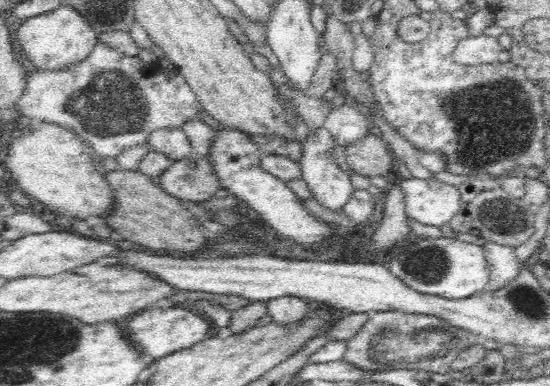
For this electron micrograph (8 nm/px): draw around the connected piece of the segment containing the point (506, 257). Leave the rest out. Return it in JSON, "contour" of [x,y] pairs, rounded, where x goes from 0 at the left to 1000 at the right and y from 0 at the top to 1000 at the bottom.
{"contour":[[[884,627],[875,640],[885,684],[889,684],[889,699],[893,699],[889,733],[882,738],[878,756],[896,756],[916,744],[927,725],[940,718],[942,707],[956,689],[945,681],[929,640],[898,627]]]}

